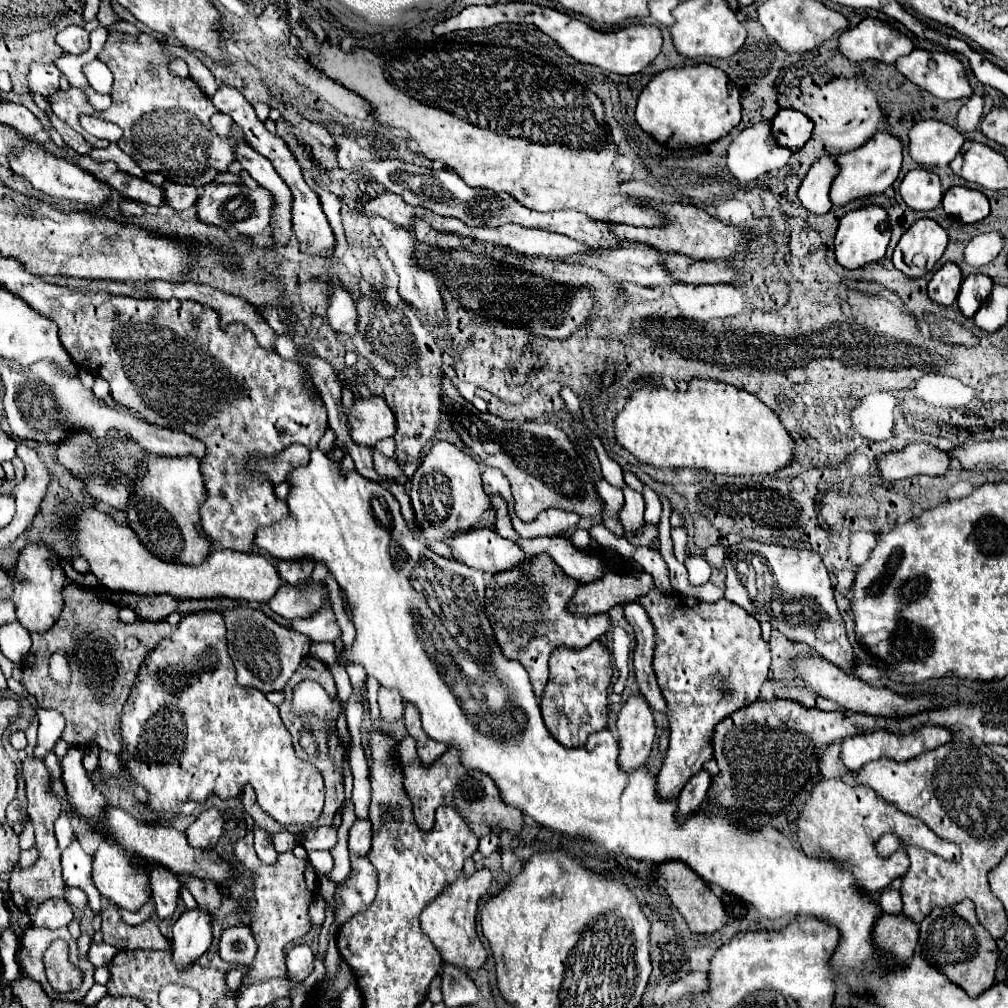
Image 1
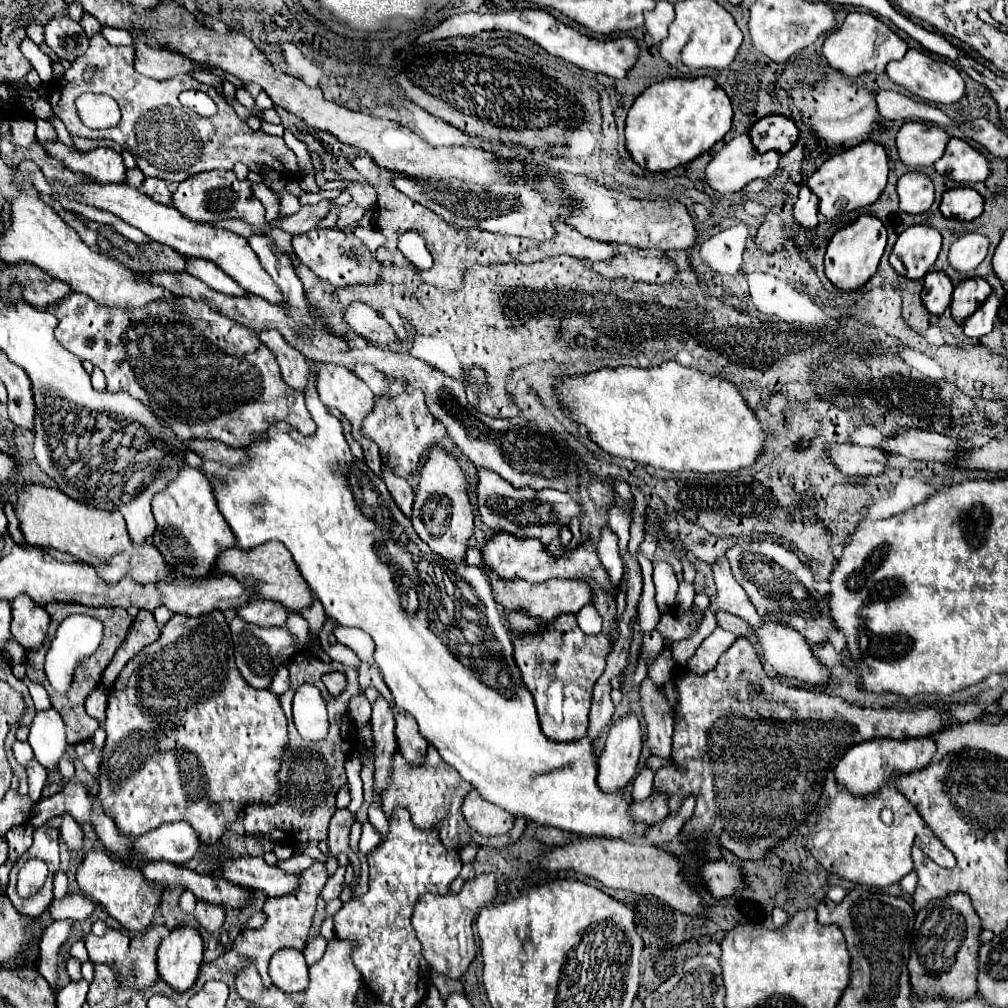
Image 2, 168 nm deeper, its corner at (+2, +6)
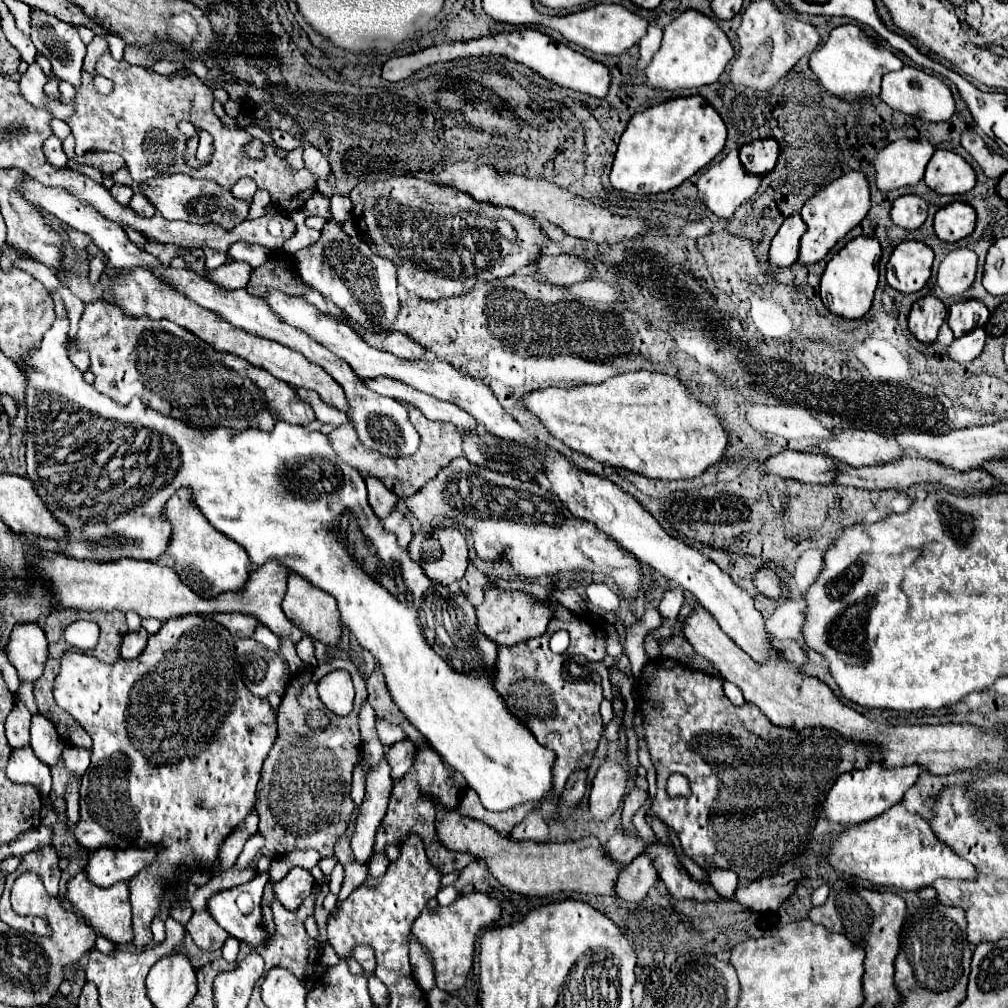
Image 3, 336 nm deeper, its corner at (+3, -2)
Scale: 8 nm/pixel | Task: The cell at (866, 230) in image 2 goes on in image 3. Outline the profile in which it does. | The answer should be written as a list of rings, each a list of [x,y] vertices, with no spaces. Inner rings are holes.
[[[858,236],[850,240],[826,266],[820,282],[820,298],[830,314],[840,316],[844,320],[862,318],[874,300],[874,290],[878,286],[878,260],[880,260],[880,244],[876,238]]]

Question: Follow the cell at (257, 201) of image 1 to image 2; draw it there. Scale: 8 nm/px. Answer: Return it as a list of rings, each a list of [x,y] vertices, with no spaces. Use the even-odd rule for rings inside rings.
[[[211,170],[195,174],[193,178],[187,178],[185,182],[177,184],[177,190],[173,190],[173,206],[181,210],[189,220],[195,222],[221,222],[221,220],[243,220],[251,224],[255,230],[265,230],[265,234],[271,232],[267,220],[265,220],[265,206],[259,198],[253,196],[249,180],[239,180],[235,172],[227,170]]]

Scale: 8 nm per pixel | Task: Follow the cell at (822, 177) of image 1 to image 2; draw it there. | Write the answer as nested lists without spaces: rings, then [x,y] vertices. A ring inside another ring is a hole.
[[[805,184],[799,190],[799,200],[795,202],[793,214],[795,220],[803,226],[803,228],[815,228],[817,226],[817,212],[819,212],[819,198],[817,194]]]

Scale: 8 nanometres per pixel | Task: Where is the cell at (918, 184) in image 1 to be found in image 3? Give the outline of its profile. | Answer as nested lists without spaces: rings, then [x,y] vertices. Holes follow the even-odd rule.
[[[906,194],[896,198],[890,210],[890,220],[906,230],[918,230],[928,214],[928,204],[914,194]]]

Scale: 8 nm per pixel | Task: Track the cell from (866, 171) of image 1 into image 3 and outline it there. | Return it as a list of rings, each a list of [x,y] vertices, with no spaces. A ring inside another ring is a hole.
[[[848,172],[842,178],[838,178],[838,182],[828,184],[814,198],[810,198],[800,212],[806,224],[806,232],[800,238],[796,262],[800,266],[812,266],[820,262],[836,246],[838,240],[842,240],[854,226],[858,226],[864,220],[868,210],[870,210],[870,188],[860,172]]]

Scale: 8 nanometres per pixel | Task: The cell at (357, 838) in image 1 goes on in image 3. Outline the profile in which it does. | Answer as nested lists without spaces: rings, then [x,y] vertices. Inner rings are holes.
[[[374,854],[374,856],[370,858],[370,864],[368,864],[368,866],[370,866],[370,876],[374,876],[374,878],[384,876],[388,864],[390,864],[390,860],[388,860],[384,854]]]

